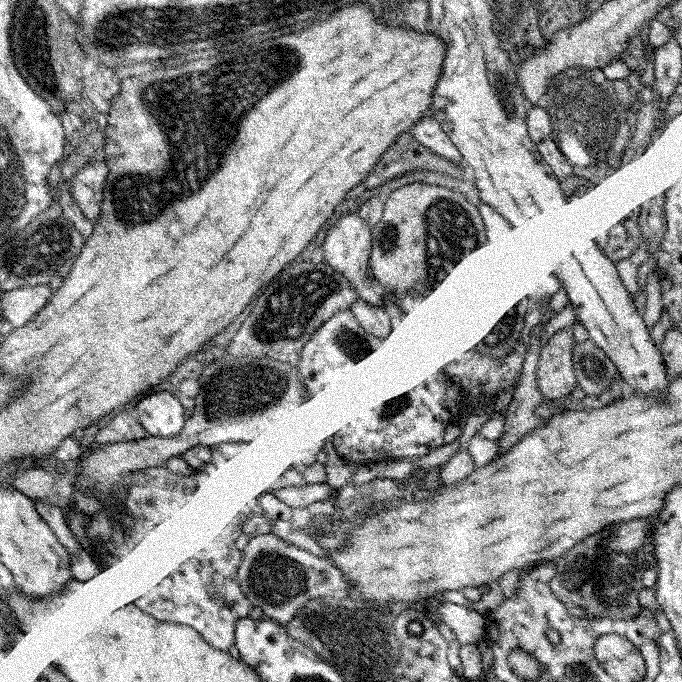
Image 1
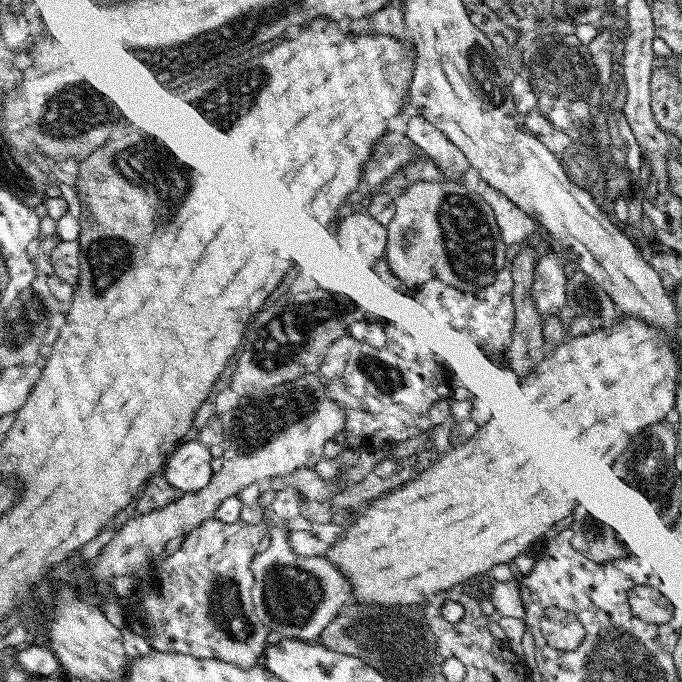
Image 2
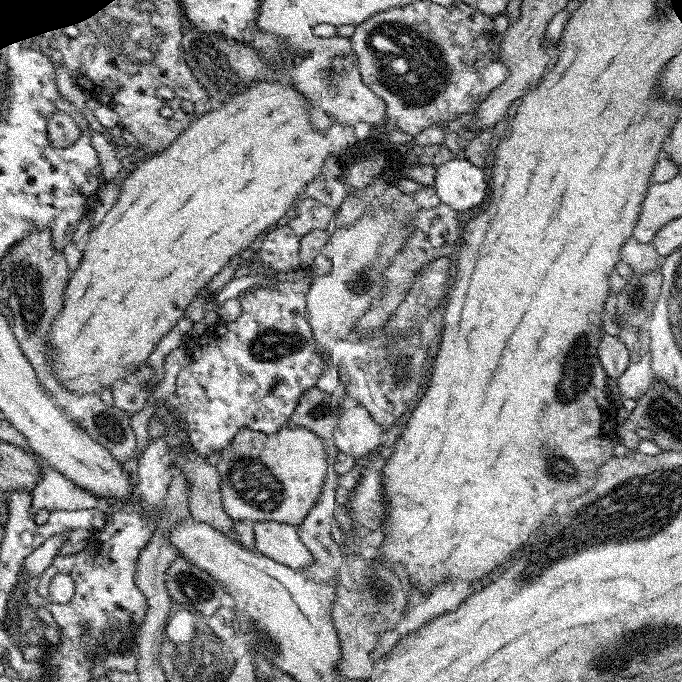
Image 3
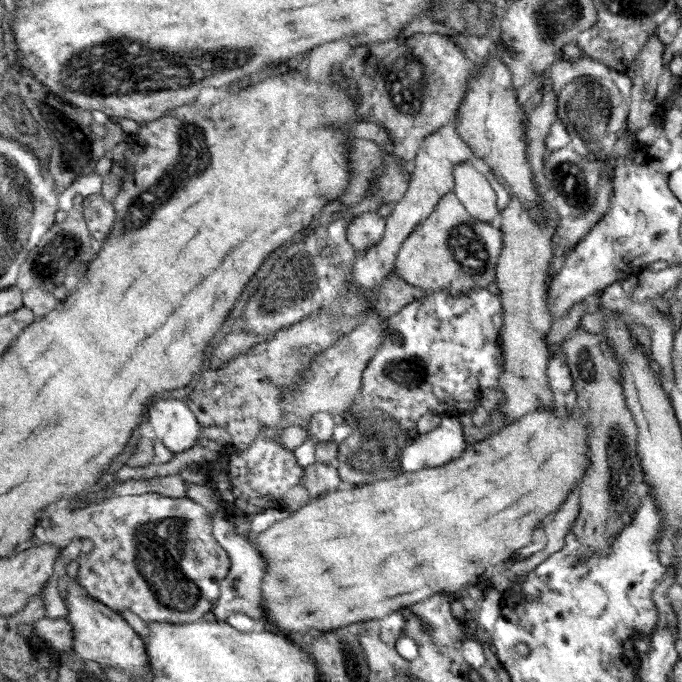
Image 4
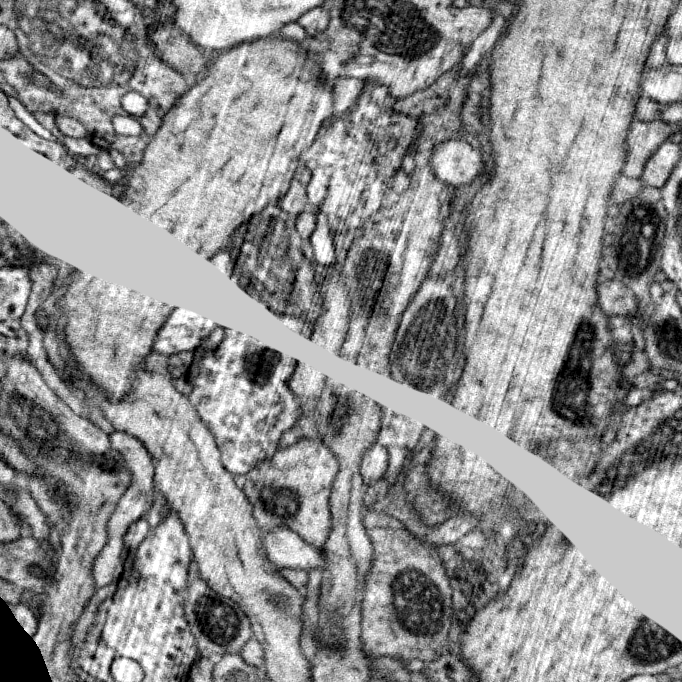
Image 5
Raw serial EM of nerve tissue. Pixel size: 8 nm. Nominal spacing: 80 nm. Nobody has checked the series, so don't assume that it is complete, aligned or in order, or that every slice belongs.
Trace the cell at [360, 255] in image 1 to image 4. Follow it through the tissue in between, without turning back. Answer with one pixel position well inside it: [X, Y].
[368, 230]

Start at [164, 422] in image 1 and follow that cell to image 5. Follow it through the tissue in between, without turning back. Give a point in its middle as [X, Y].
[457, 162]

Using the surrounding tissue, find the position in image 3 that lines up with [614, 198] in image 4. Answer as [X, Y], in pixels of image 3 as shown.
[145, 589]

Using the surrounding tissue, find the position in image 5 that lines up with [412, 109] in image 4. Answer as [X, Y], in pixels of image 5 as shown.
[400, 584]

